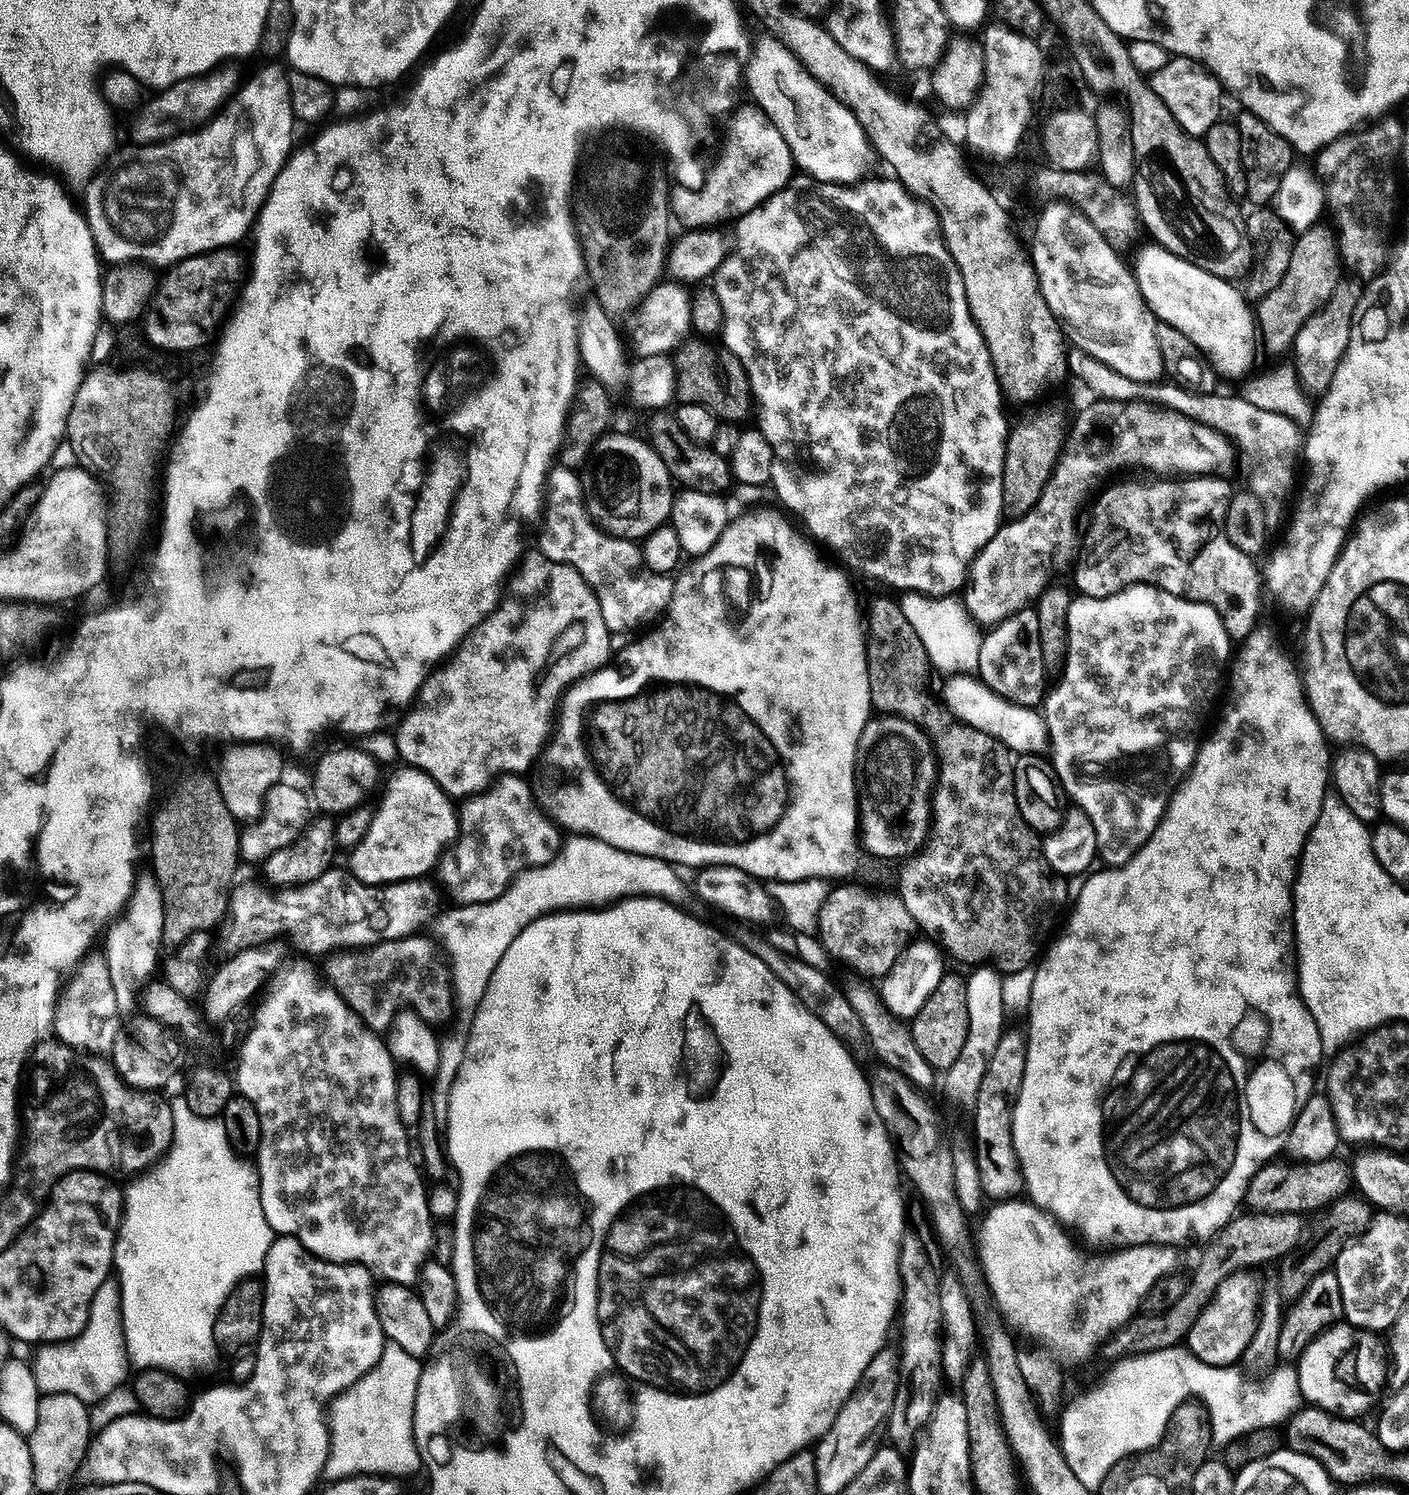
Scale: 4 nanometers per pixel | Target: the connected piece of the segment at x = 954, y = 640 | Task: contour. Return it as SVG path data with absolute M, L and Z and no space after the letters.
M904 592L901 597L899 597L898 603L902 614L905 615L906 622L909 622L910 626L913 627L918 640L922 642L931 667L935 671L938 669L944 674L952 674L951 676L966 676L975 673L983 633L963 599L956 594L950 596L926 596L920 592Z

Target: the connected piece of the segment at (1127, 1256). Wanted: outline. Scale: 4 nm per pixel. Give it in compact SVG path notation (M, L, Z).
M1024 1198L1002 1200L993 1203L991 1207L980 1224L980 1232L978 1228L978 1259L988 1289L992 1292L992 1300L1013 1333L1021 1332L1022 1335L1037 1340L1041 1349L1047 1350L1065 1365L1080 1364L1083 1360L1090 1359L1095 1352L1099 1353L1104 1342L1141 1311L1146 1290L1150 1290L1158 1278L1173 1271L1171 1247L1136 1244L1132 1248L1121 1247L1105 1255L1108 1257L1097 1268L1079 1276L1072 1269L1069 1233L1048 1213L1040 1211L1035 1204Z

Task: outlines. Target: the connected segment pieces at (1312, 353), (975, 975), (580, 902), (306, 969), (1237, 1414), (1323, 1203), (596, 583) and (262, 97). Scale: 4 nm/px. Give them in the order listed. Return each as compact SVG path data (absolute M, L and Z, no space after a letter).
M1341 279L1340 283L1334 286L1328 300L1305 322L1302 330L1298 330L1290 349L1290 356L1293 356L1291 359L1294 361L1300 384L1307 393L1322 394L1330 386L1330 378L1334 378L1334 370L1338 370L1338 362L1350 342L1350 330L1356 318L1361 291L1362 284L1359 279Z
M976 966L967 973L966 979L966 1014L970 1014L970 1026L966 1030L966 1043L962 1046L962 1054L958 1054L958 1062L943 1073L944 1092L952 1104L964 1110L971 1109L978 1098L978 1086L982 1086L982 1074L986 1074L986 1066L990 1066L990 1058L994 1058L994 1050L1006 1031L1004 1015L1006 1009L1002 998L1002 986L1005 981L1001 973L991 966Z
M572 834L561 843L560 853L551 862L546 866L528 868L518 873L513 878L512 885L498 898L481 904L452 906L449 912L441 911L431 925L430 932L435 943L442 949L450 969L455 1019L464 1020L463 1022L471 1021L473 1014L476 1013L478 1002L482 1002L482 994L486 994L486 986L490 982L490 974L494 974L494 966L498 966L510 942L514 942L514 938L518 938L518 934L522 934L522 930L526 930L526 926L530 926L535 920L548 916L552 912L595 910L615 904L617 900L627 900L630 896L659 896L660 899L677 906L683 905L685 903L683 901L684 884L676 872L679 871L664 860L633 852L623 852L606 842L593 840L590 836Z
M296 958L293 964L285 963L276 969L267 981L260 1005L256 1008L256 1016L251 1017L252 1029L248 1035L246 1053L248 1052L248 1072L235 1073L234 1088L239 1095L254 1102L254 1110L258 1110L260 1123L260 1145L254 1153L254 1167L260 1178L260 1201L262 1214L266 1214L266 1222L273 1233L282 1236L293 1236L313 1257L321 1260L332 1260L336 1264L357 1263L368 1269L373 1277L387 1283L415 1285L420 1278L420 1268L429 1259L432 1250L432 1232L434 1219L427 1209L426 1183L420 1177L421 1169L414 1159L414 1152L408 1149L409 1129L402 1122L396 1086L398 1083L398 1065L388 1052L388 1045L381 1033L375 1032L364 1023L358 1015L332 987L322 975L321 969L315 968L308 958Z
M1207 1364L1204 1368L1201 1403L1208 1410L1211 1420L1212 1441L1215 1445L1229 1444L1234 1438L1244 1436L1250 1430L1278 1428L1303 1408L1305 1399L1301 1394L1299 1371L1290 1364L1282 1364L1267 1373L1260 1386L1248 1389L1240 1376L1241 1369Z
M1329 1158L1327 1160L1314 1160L1311 1162L1296 1162L1293 1164L1276 1164L1280 1162L1268 1162L1264 1167L1258 1169L1254 1178L1248 1184L1246 1193L1246 1204L1254 1212L1295 1212L1297 1214L1319 1213L1327 1209L1329 1204L1349 1195L1354 1181L1349 1165L1343 1164L1340 1158Z
M559 466L548 469L542 505L543 524L539 552L554 562L574 566L574 570L582 574L590 590L594 590L598 606L602 606L602 618L609 633L632 632L639 624L651 625L667 613L673 577L662 572L651 572L644 564L641 549L633 541L613 538L593 523L584 509L581 477L573 469Z
M268 62L261 72L256 72L249 78L248 84L247 80L241 83L232 99L207 124L197 127L195 130L185 130L173 136L171 140L162 140L159 144L142 144L124 149L121 147L119 150L113 151L110 159L92 177L82 194L84 195L82 211L88 217L88 225L101 261L107 262L109 265L141 262L146 266L157 266L156 264L171 266L179 260L185 260L188 256L201 256L202 253L212 252L215 248L239 245L239 240L247 232L249 235L250 229L255 225L256 217L260 214L260 208L268 198L268 191L272 188L274 178L278 178L278 174L284 169L284 161L288 159L294 148L294 143L292 144L294 117L290 106L288 72L280 69L276 64L279 63Z

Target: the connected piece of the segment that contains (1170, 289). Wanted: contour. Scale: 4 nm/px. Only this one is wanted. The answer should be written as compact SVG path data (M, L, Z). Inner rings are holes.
M1148 242L1141 250L1136 258L1136 264L1134 263L1134 271L1142 298L1147 302L1148 309L1155 314L1157 321L1174 326L1174 330L1182 330L1182 334L1190 338L1192 345L1210 365L1211 371L1213 368L1217 372L1217 377L1235 382L1239 376L1249 375L1247 372L1251 370L1252 363L1256 360L1256 348L1258 352L1258 325L1249 301L1233 281L1218 278L1194 266L1188 260L1178 258L1170 250L1161 248L1155 242Z

